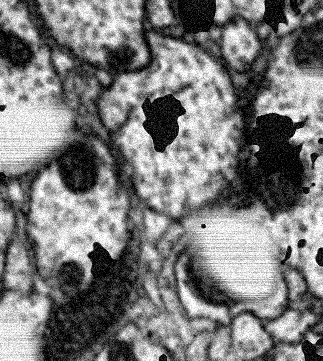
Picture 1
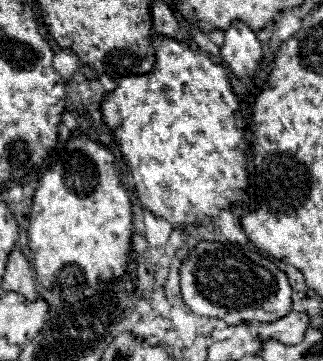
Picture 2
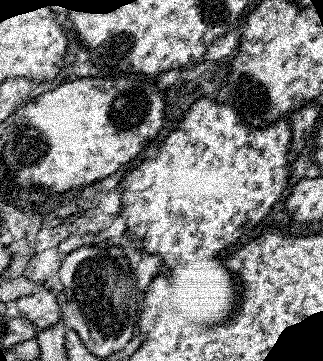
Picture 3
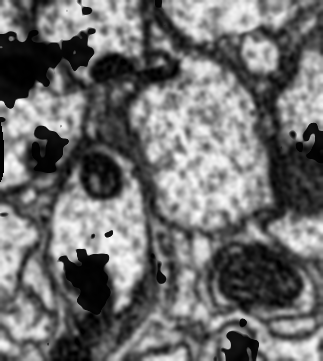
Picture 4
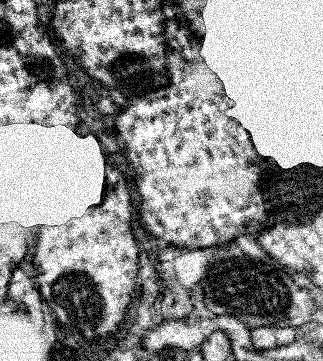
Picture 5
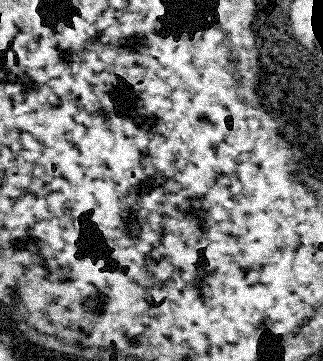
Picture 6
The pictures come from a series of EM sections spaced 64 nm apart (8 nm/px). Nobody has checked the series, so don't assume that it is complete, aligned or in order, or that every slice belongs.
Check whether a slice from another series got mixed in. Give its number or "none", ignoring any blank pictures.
6

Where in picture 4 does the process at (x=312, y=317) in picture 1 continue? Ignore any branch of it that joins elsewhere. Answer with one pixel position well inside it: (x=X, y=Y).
(x=301, y=326)

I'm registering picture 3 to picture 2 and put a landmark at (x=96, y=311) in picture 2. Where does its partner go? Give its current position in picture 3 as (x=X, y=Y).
(x=16, y=178)

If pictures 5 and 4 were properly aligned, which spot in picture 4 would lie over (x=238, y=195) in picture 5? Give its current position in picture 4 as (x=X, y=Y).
(x=252, y=188)

